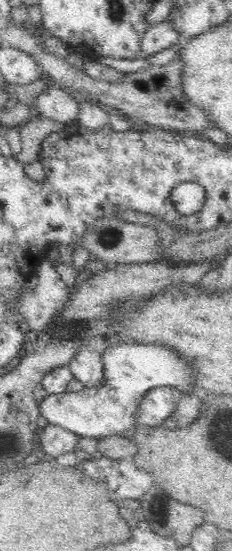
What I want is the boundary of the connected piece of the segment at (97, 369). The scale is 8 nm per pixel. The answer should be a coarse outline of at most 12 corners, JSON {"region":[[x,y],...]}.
{"region":[[83,346],[67,365],[85,387],[104,380],[102,352]]}

